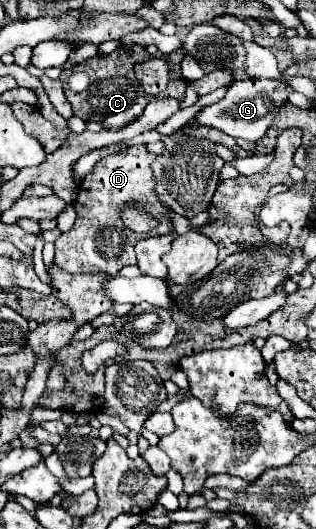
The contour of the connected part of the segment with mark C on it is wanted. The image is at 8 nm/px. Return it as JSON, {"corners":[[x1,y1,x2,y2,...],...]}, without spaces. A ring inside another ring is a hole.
{"corners":[[123,45,119,49,115,49,115,53,109,55,97,55,93,59,87,59,83,63,79,63,77,67,73,67,75,71,85,71,87,75,91,75,91,83,85,91,81,93,69,93,65,87,65,97,73,107,73,115,81,117,83,121,99,121,105,129,109,131,121,131,123,127,127,127,129,123,133,123,145,109,145,105,151,101,151,95,147,95,141,89,141,83,135,77,135,63,147,61,149,55,145,51,145,47,141,45]]}

